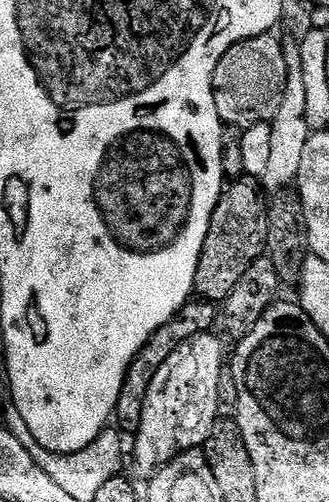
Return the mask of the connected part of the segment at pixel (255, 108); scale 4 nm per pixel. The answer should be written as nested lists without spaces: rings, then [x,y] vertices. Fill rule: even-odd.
[[[275,33],[258,35],[241,41],[221,57],[215,70],[213,91],[217,101],[217,113],[231,129],[246,129],[258,123],[271,123],[285,101],[287,65],[283,52],[284,40]]]

